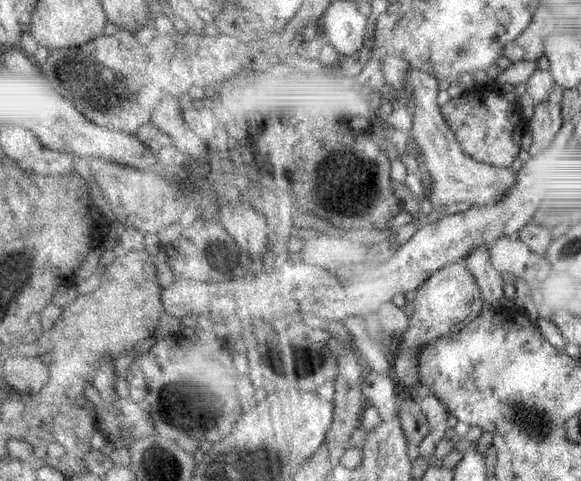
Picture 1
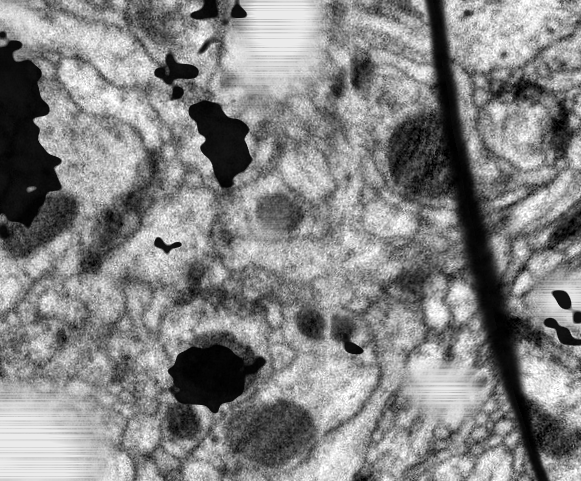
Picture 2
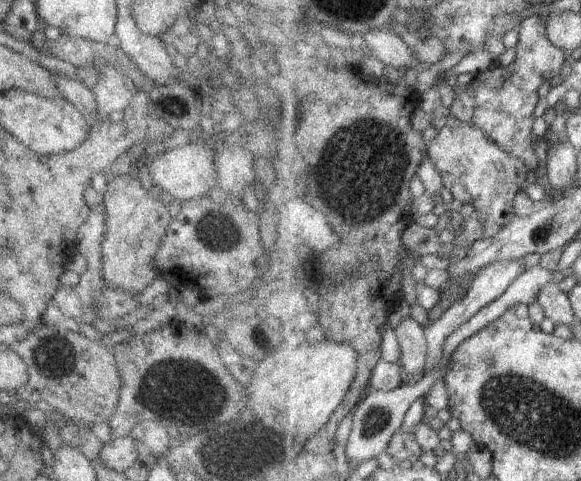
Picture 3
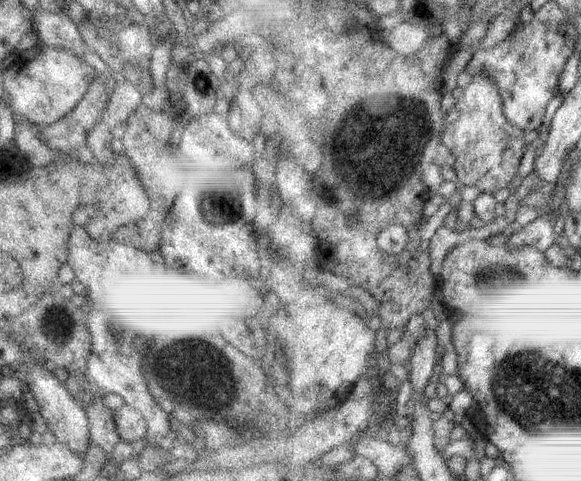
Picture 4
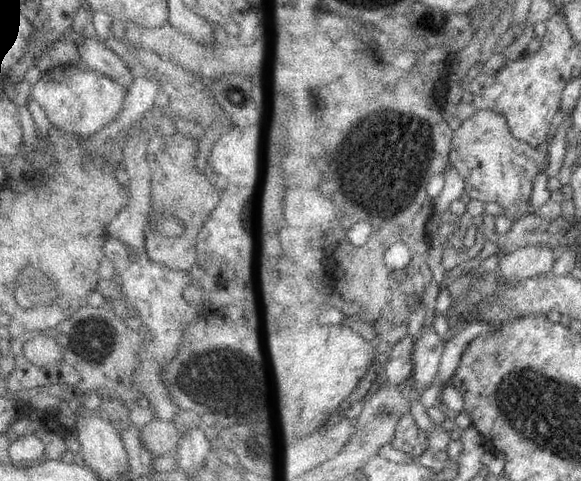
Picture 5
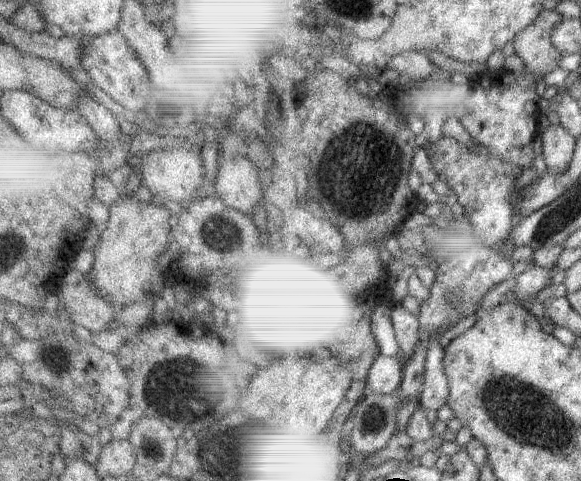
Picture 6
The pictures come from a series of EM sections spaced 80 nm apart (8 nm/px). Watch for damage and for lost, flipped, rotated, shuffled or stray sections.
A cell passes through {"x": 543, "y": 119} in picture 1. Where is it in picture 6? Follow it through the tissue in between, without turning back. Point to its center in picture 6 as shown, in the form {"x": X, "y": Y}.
{"x": 559, "y": 144}

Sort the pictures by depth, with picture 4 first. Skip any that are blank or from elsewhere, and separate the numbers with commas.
4, 5, 3, 6, 2, 1

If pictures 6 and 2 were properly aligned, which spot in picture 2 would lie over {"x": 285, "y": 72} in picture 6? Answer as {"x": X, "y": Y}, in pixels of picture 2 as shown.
{"x": 345, "y": 54}

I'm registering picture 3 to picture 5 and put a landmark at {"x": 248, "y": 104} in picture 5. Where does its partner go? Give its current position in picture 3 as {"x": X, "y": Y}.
{"x": 195, "y": 117}

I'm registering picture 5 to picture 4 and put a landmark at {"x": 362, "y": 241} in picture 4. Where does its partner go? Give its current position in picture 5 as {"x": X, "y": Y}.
{"x": 370, "y": 257}

